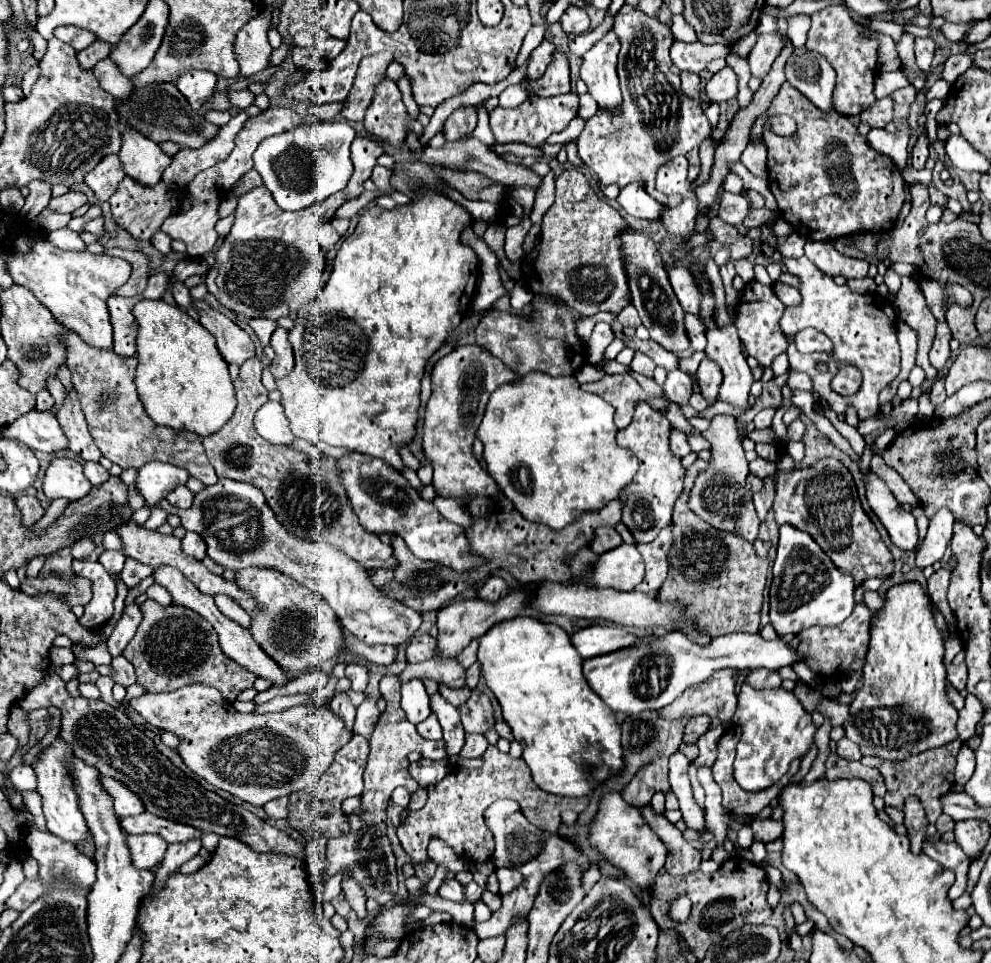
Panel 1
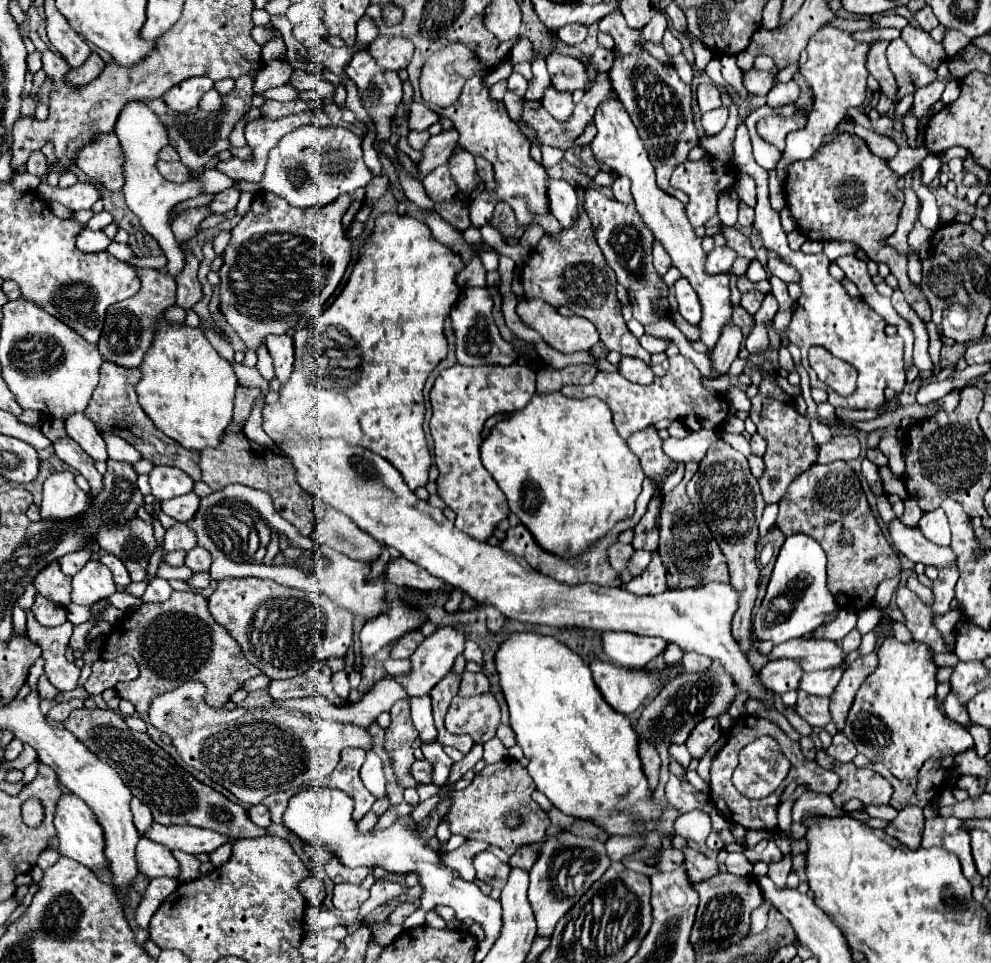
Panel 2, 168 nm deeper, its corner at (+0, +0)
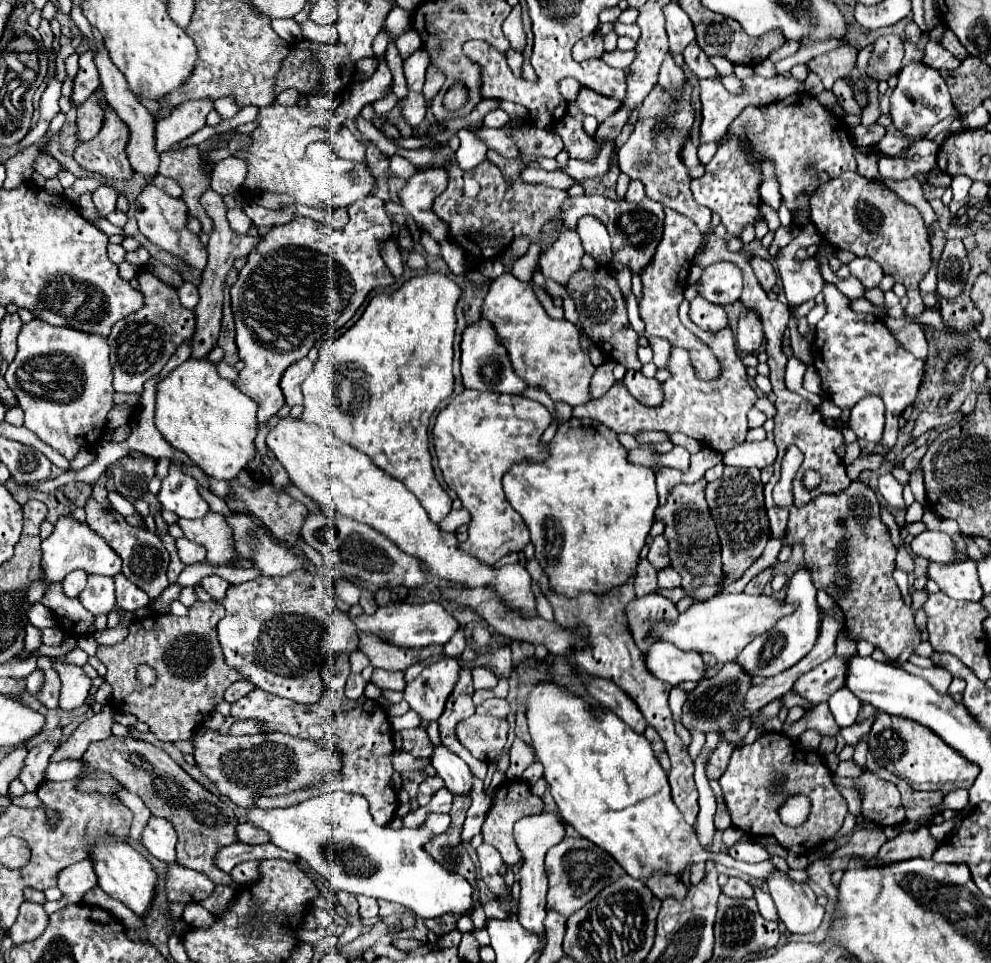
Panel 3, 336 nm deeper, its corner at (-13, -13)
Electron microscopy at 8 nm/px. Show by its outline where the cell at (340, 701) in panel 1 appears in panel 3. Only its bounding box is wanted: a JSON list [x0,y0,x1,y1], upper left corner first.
[346,674,366,700]

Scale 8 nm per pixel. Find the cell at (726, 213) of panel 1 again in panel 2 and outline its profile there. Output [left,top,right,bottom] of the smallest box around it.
[717,189,739,227]

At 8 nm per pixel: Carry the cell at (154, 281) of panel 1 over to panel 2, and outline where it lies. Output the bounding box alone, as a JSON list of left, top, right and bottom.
[97,267,175,369]

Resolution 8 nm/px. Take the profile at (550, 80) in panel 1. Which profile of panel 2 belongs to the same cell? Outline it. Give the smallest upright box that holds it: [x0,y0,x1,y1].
[541,87,575,121]

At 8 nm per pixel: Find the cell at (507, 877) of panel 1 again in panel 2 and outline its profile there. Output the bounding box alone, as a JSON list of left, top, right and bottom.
[473,851,511,889]

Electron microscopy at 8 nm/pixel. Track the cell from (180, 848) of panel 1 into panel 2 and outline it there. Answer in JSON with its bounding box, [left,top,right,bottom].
[137,877,177,929]

